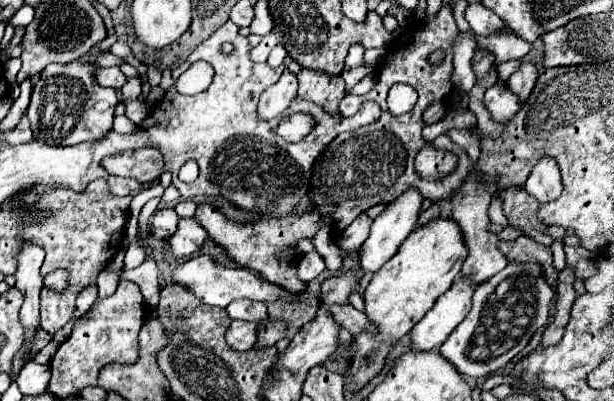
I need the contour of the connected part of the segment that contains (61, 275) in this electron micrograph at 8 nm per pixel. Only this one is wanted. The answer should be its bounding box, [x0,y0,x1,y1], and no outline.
[43,270,67,290]

